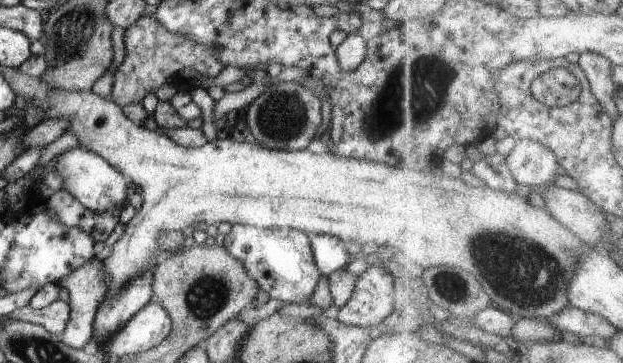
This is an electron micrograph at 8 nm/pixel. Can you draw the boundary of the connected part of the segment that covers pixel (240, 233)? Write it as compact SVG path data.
M237 223L225 235L224 245L243 263L261 290L265 290L271 299L285 304L309 300L322 275L315 264L309 235L300 230L266 229Z

